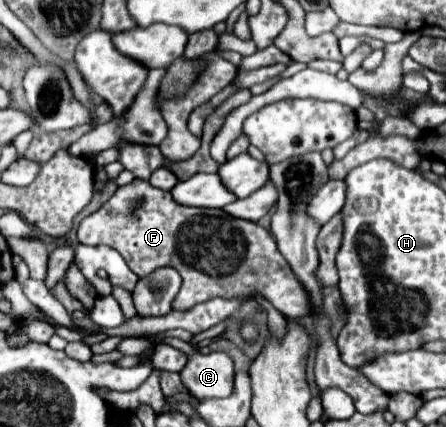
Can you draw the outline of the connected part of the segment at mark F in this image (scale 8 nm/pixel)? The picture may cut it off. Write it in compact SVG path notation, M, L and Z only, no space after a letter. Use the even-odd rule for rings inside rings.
M135 178L133 182L119 186L117 192L91 216L87 216L79 224L79 242L83 244L105 244L115 248L127 262L127 266L139 276L147 276L153 270L161 266L175 268L181 278L183 286L179 294L173 300L173 310L187 310L199 302L205 302L215 296L227 296L233 298L237 294L255 296L257 292L263 294L279 312L293 316L293 318L305 318L315 312L313 302L309 302L309 290L305 290L303 282L295 276L289 262L283 258L283 254L277 250L277 244L269 230L261 228L255 222L239 220L223 210L213 208L189 208L177 204L169 192L163 192L159 188L153 188L149 182Z

